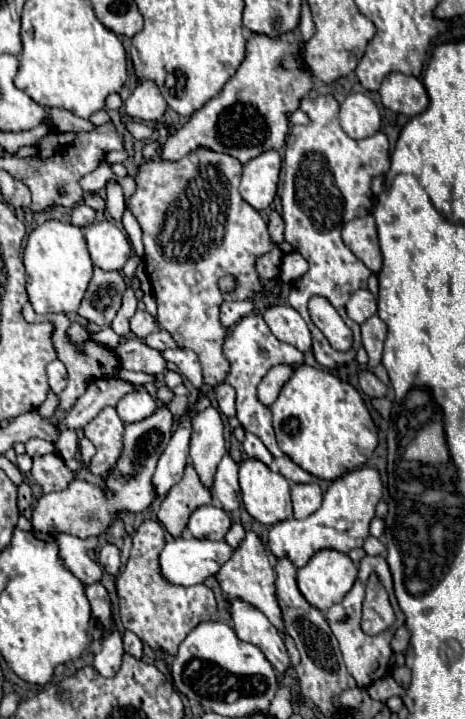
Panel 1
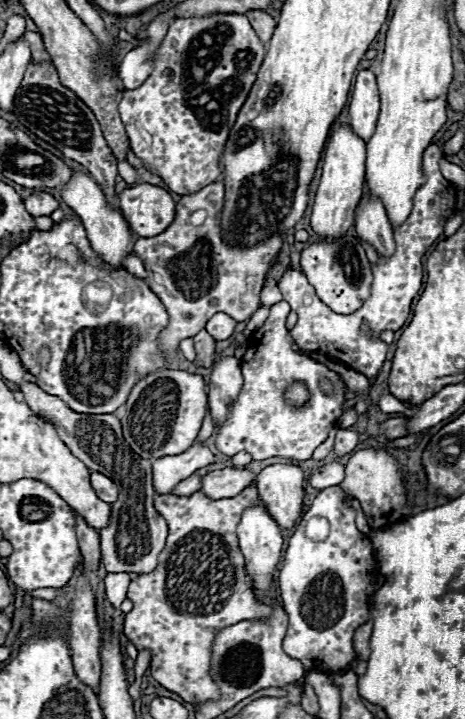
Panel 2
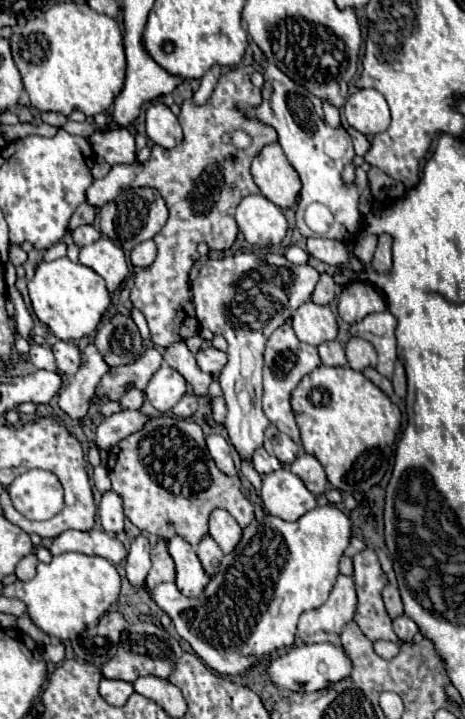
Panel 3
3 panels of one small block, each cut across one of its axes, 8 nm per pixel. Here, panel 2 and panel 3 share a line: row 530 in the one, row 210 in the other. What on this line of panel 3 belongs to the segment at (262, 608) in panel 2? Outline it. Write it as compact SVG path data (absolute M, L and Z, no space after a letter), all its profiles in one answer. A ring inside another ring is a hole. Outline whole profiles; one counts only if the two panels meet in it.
M254 66L232 68L220 76L208 104L194 106L190 100L182 104L180 118L186 120L186 126L180 146L170 150L152 148L146 162L136 160L132 164L112 166L110 174L102 180L94 180L86 192L86 200L96 204L96 208L112 202L120 190L138 186L156 188L166 200L170 210L168 222L152 238L156 244L156 258L146 270L134 274L134 288L130 290L130 300L144 314L150 328L150 340L158 350L198 334L200 324L196 320L190 288L190 270L200 258L194 244L206 242L214 250L232 248L238 234L234 212L244 196L258 192L258 186L250 176L250 162L266 144L278 140L272 126L256 118L246 118L246 112L262 102L262 92L250 82L252 72ZM240 128L252 136L252 146L246 150L238 150L230 142L232 132Z

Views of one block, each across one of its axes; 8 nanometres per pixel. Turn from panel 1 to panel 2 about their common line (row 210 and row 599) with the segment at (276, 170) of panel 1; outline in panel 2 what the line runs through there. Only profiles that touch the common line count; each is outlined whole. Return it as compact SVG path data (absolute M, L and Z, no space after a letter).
M258 502L256 506L250 506L248 510L244 510L240 524L238 524L238 538L240 538L240 550L246 558L246 570L252 576L254 582L254 592L256 598L262 600L262 596L268 594L270 588L270 580L272 580L272 572L282 556L282 528L276 524L276 520L268 514L268 508Z

